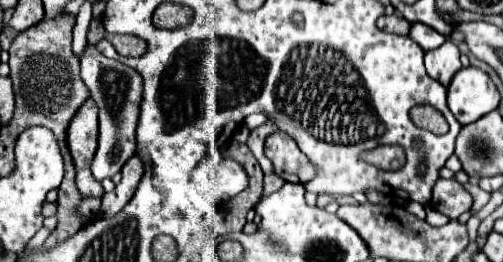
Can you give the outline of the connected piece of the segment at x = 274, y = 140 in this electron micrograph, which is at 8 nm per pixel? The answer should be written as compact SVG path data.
M276 131L266 139L266 157L272 161L274 171L290 183L308 183L314 179L318 169L298 149L294 139L284 131Z

